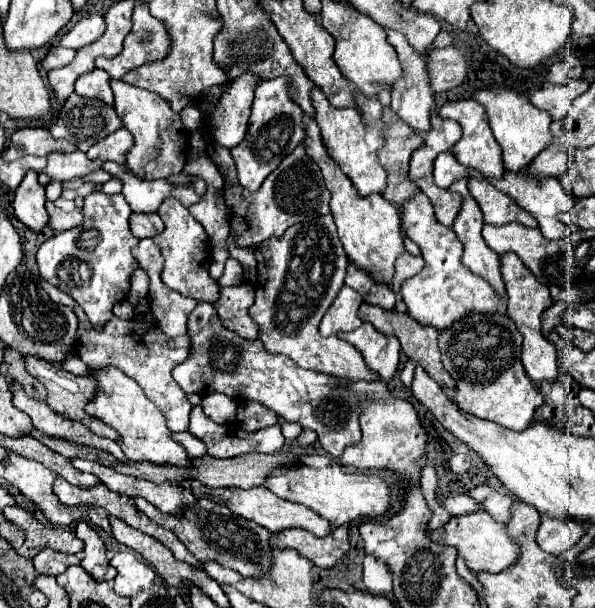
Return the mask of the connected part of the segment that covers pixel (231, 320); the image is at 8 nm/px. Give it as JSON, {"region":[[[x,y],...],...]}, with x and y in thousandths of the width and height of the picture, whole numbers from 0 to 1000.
{"region":[[[370,474],[370,490],[360,507],[373,533],[403,553],[430,556],[434,536],[417,520],[417,507],[427,500],[427,474]]]}

